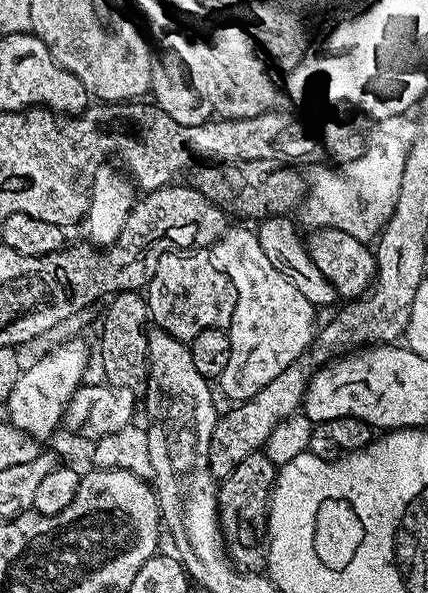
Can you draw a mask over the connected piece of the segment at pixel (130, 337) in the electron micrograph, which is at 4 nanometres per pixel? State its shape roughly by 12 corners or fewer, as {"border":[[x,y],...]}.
{"border":[[140,291],[107,300],[100,367],[109,384],[148,390],[150,316]]}

